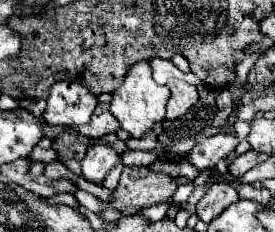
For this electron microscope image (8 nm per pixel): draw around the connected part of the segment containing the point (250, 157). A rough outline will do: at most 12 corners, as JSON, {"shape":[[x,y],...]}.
{"shape":[[248,150],[228,166],[232,178],[240,178],[256,164],[258,152]]}

